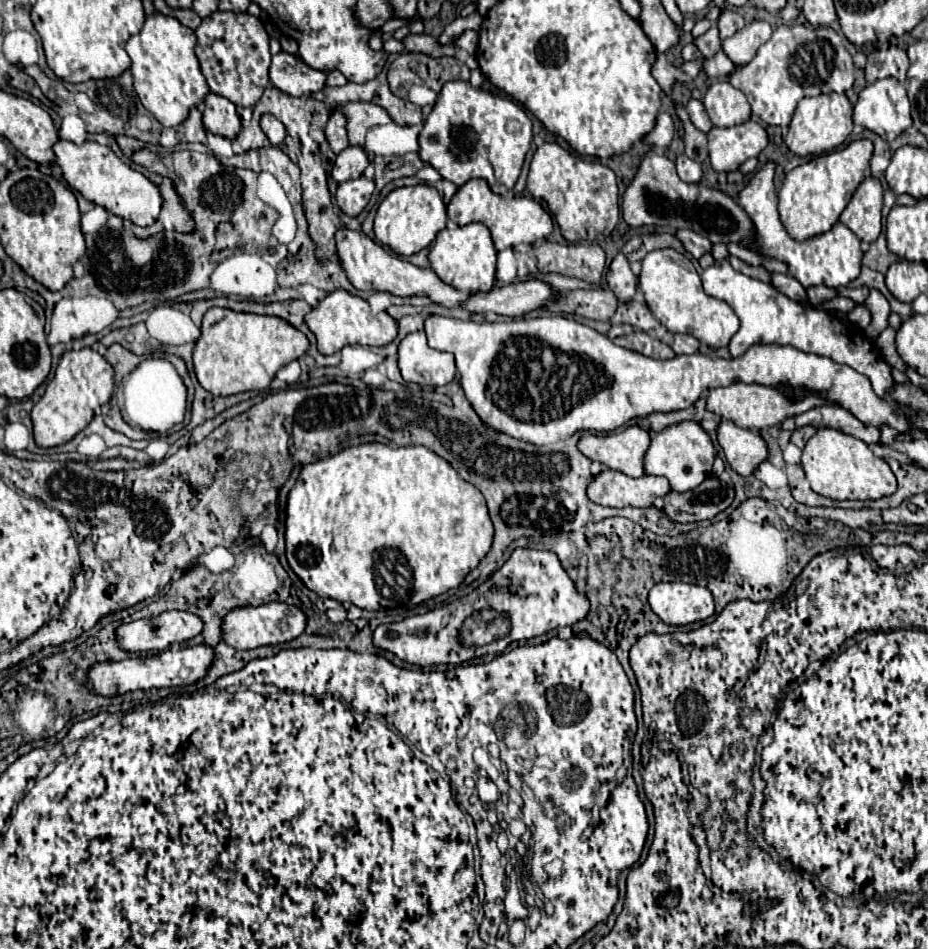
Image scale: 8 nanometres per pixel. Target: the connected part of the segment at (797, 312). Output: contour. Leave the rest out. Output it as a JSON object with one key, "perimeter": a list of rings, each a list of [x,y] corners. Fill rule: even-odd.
{"perimeter":[[[719,260],[713,266],[705,268],[701,280],[703,280],[703,290],[709,296],[727,302],[741,320],[739,332],[729,342],[733,358],[745,354],[747,348],[753,344],[791,344],[801,352],[829,356],[831,360],[847,364],[859,374],[865,374],[871,380],[877,396],[881,396],[881,390],[887,390],[887,386],[893,386],[891,366],[879,354],[875,354],[873,342],[865,336],[859,336],[863,334],[859,328],[851,328],[849,322],[839,320],[831,312],[815,310],[809,304],[793,302],[781,292],[777,292],[771,284],[735,272],[727,260]]]}

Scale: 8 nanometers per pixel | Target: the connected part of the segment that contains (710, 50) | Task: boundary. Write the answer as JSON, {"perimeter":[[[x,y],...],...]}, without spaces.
{"perimeter":[[[713,24],[703,36],[694,38],[693,43],[701,50],[703,58],[709,58],[713,54],[717,54],[721,50],[721,40],[719,40],[719,32],[717,26]]]}

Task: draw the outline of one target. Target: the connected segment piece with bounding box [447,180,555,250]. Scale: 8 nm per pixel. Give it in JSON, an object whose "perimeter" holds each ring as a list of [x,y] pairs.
{"perimeter":[[[469,180],[465,186],[457,190],[453,200],[447,206],[447,214],[459,226],[467,226],[471,222],[481,222],[489,228],[495,248],[505,250],[517,244],[533,244],[535,240],[545,240],[553,232],[553,218],[545,208],[527,196],[499,196],[493,194],[485,180]]]}

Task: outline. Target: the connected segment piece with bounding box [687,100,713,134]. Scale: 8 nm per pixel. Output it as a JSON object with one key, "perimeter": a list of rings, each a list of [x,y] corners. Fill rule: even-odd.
{"perimeter":[[[691,100],[691,102],[687,104],[687,112],[689,112],[691,122],[693,122],[701,132],[707,134],[707,132],[713,128],[713,124],[711,124],[707,112],[705,112],[705,106],[703,106],[699,100]]]}

